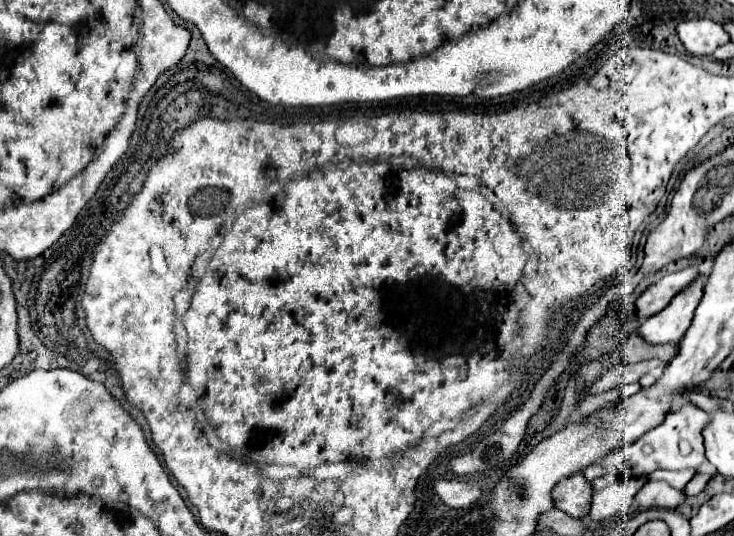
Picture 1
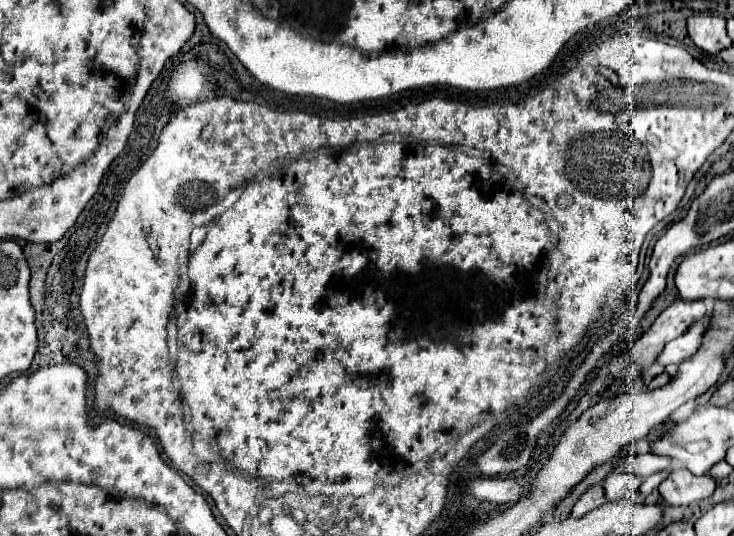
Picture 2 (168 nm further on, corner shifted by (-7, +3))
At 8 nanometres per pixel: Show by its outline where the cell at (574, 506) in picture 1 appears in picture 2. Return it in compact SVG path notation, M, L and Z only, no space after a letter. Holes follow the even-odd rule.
M590 486L590 488L576 500L576 504L572 506L570 516L572 516L572 518L580 518L580 516L584 516L586 512L598 508L598 506L604 504L604 502L606 502L604 488L602 488L602 486Z

